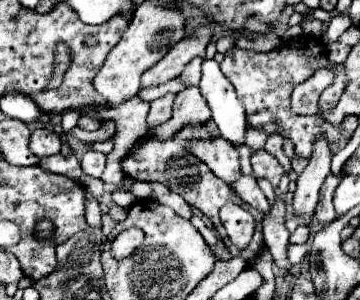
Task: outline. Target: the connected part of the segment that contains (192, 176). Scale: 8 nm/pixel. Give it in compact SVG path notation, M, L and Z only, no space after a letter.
M187 124L187 126L183 126L175 136L171 136L169 140L159 140L159 138L155 138L155 136L143 136L143 138L137 142L135 150L133 150L131 154L127 154L127 156L121 158L121 170L125 172L125 176L129 176L129 178L133 178L133 180L161 182L161 184L165 184L167 188L171 188L173 192L181 194L191 206L199 208L199 210L215 224L215 228L217 228L217 230L221 232L221 236L223 236L225 246L229 246L229 240L227 240L225 230L223 230L223 226L221 226L221 222L219 222L219 208L221 208L225 202L229 202L229 200L237 202L239 206L245 206L245 208L253 214L253 218L255 218L255 222L257 222L257 229L253 235L253 240L251 240L251 244L245 248L245 258L251 260L253 256L257 256L259 246L264 242L261 229L261 226L263 226L263 224L261 224L261 222L263 222L263 216L261 216L255 208L249 208L239 196L235 196L235 192L231 192L231 186L229 186L229 184L225 184L223 180L219 180L199 158L195 158L195 156L187 150L187 146L185 146L187 140L203 140L203 138L211 138L211 134L207 132L205 124Z

